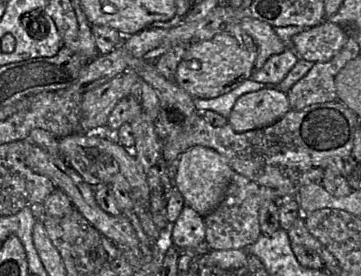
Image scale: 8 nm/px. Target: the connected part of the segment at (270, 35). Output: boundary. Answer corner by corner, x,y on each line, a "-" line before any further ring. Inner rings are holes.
246,18
240,24
242,29
253,38
257,45
254,71
259,70
273,55
290,49
290,44
282,40
269,23

